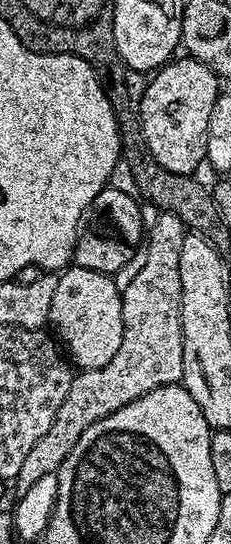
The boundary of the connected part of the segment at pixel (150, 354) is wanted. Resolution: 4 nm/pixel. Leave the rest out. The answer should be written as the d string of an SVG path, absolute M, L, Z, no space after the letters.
M163 212L147 234L147 251L135 275L121 290L122 334L112 359L103 365L80 369L67 386L67 395L55 407L51 425L39 438L45 440L61 428L75 428L80 434L89 424L117 412L125 404L140 398L158 386L170 386L183 377L183 337L181 336L181 244L185 237L178 213Z

